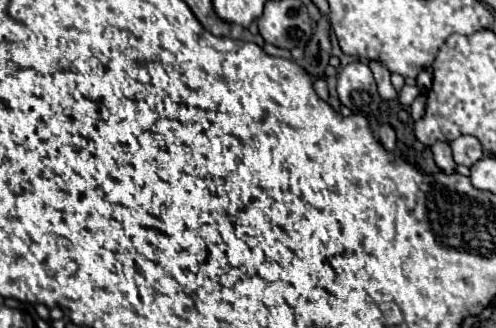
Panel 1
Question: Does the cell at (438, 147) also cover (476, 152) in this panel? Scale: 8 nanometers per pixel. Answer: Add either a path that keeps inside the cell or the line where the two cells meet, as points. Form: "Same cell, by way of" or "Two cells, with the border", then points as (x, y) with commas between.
Two cells, with the border (449, 142), (452, 150), (452, 155), (457, 166)

